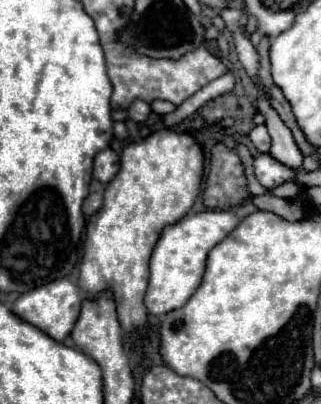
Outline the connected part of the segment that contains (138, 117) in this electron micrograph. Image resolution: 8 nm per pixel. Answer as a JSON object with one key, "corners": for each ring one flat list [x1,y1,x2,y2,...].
{"corners":[[134,100,128,108,128,118,136,120,136,122,144,122,150,114,150,106,144,100]]}

